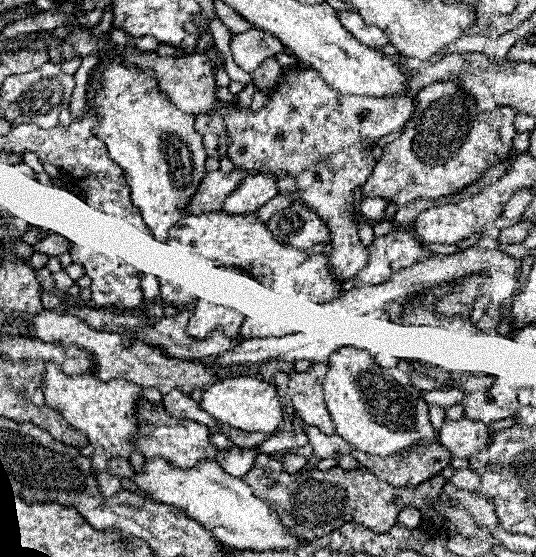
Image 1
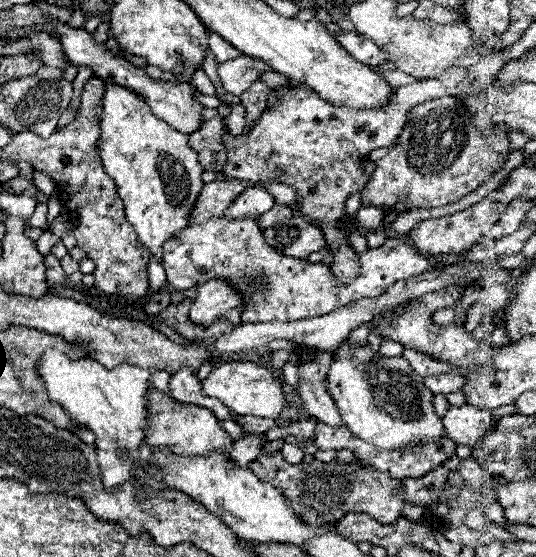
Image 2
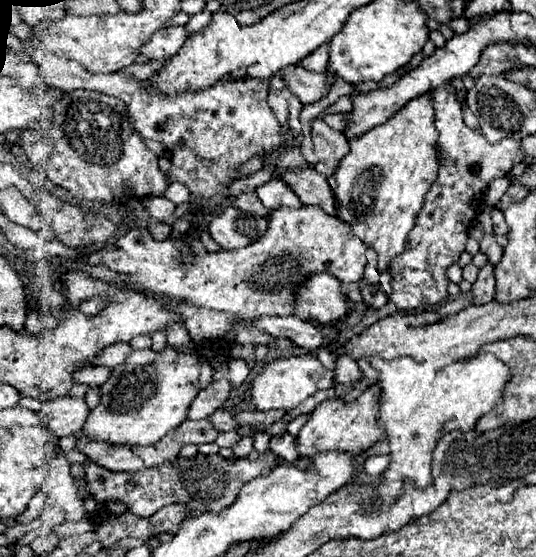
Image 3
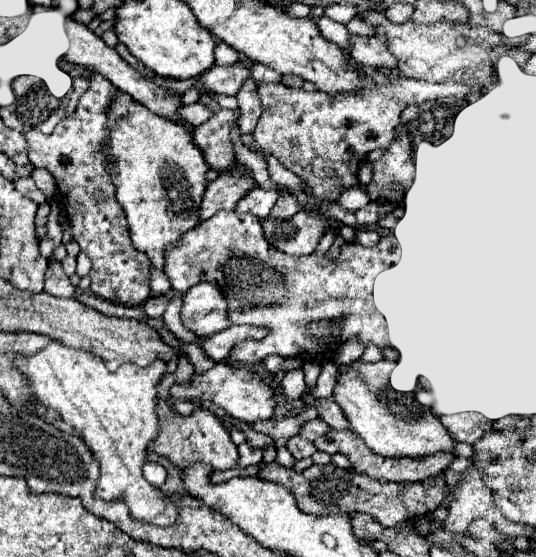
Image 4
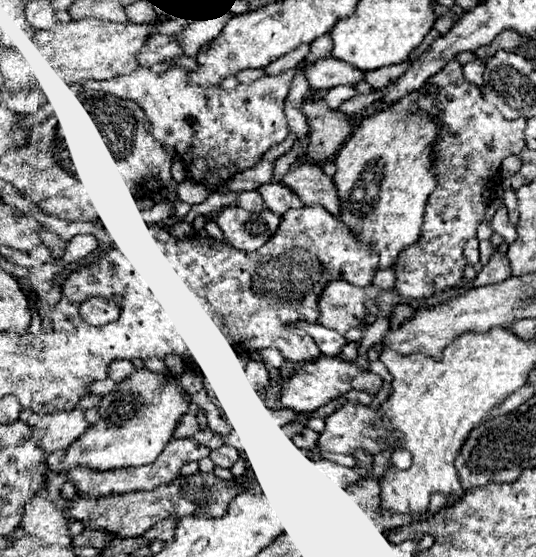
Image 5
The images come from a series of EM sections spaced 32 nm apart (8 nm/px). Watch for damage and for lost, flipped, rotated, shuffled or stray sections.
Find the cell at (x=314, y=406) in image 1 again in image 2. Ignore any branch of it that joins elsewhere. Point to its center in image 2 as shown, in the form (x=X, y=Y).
(x=313, y=376)

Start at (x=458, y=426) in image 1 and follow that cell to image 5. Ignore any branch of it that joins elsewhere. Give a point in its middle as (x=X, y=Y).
(x=56, y=431)

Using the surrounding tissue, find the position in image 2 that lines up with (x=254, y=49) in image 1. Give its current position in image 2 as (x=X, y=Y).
(x=245, y=73)

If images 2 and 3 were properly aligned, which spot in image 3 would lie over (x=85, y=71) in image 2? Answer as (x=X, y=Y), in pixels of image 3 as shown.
(x=454, y=79)

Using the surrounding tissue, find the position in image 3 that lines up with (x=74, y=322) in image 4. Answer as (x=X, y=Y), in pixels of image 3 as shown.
(x=465, y=330)

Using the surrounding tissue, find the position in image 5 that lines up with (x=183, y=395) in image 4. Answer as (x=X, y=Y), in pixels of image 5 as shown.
(x=366, y=385)

